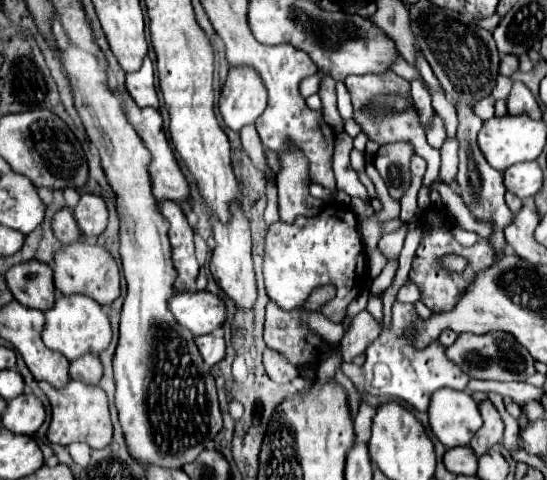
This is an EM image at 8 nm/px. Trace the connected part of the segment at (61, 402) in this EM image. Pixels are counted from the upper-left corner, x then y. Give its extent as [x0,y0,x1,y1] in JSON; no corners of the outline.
[39,380,113,450]

